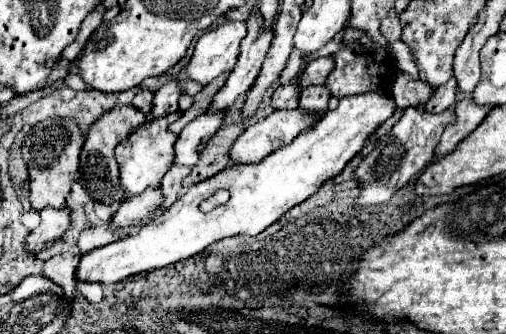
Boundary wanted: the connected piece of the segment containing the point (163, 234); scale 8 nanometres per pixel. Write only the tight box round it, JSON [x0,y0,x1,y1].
[76,76,396,284]

